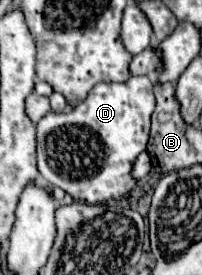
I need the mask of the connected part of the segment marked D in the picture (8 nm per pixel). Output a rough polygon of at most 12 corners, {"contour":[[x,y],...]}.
{"contour":[[148,77],[38,121],[40,175],[80,203],[126,197]]}

